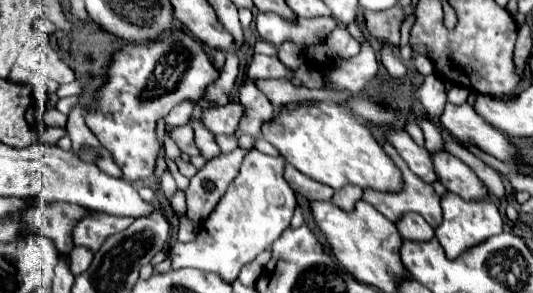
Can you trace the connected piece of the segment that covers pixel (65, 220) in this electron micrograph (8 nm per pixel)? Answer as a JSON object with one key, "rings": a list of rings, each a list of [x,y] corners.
{"rings":[[[52,202],[46,208],[30,208],[26,214],[22,215],[23,220],[28,222],[28,226],[34,232],[42,232],[50,240],[56,242],[56,248],[60,254],[68,254],[68,250],[74,248],[70,232],[72,226],[86,216],[84,206],[76,204],[66,204],[66,202]]]}

